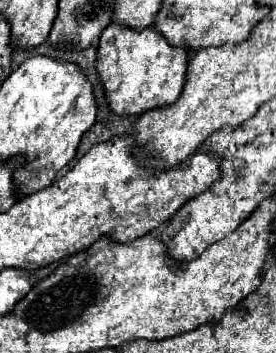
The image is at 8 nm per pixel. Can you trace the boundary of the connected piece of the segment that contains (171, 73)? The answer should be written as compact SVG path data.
M109 25L97 47L97 75L103 83L107 105L115 115L141 115L145 111L171 105L181 93L187 73L187 49L167 43L153 27L133 31L119 25Z

